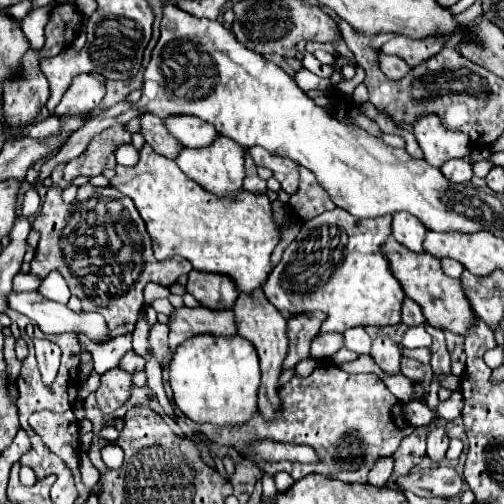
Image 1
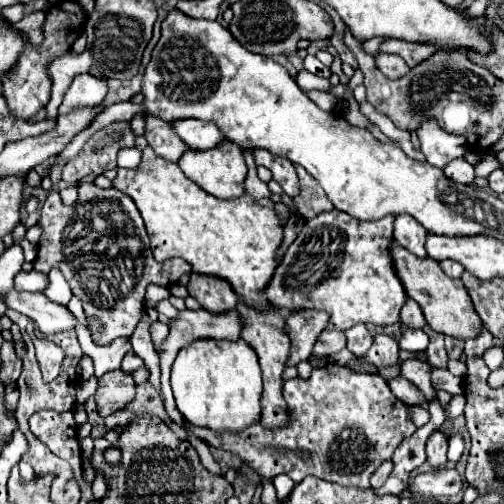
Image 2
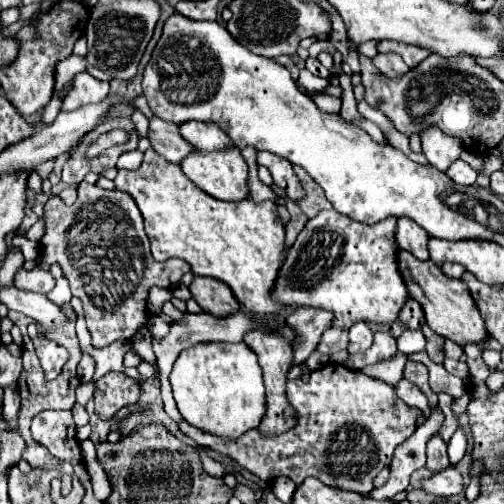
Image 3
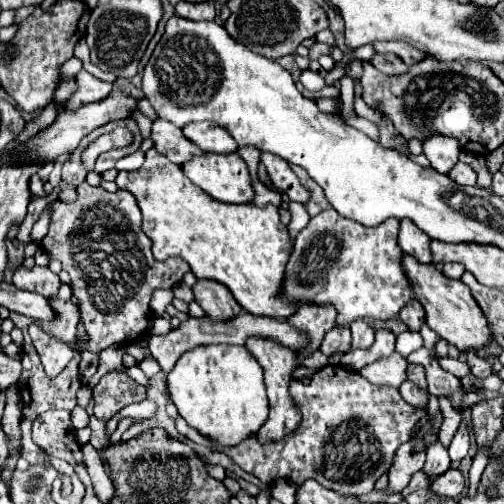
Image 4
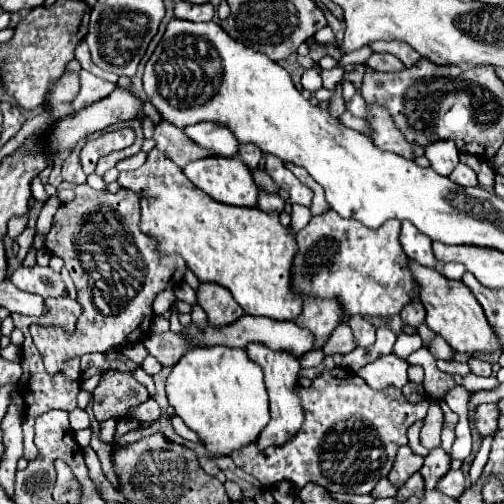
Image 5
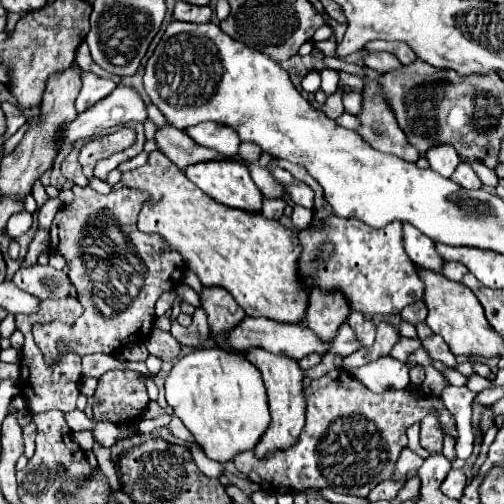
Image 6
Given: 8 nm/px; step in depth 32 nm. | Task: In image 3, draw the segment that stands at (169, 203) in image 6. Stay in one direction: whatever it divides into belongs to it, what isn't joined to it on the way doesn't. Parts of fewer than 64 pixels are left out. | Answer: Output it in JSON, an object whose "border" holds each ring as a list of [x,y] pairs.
{"border":[[[152,148],[144,152],[144,160],[138,170],[118,170],[114,184],[118,190],[124,190],[134,196],[134,202],[144,218],[144,228],[152,244],[154,260],[164,262],[168,258],[182,258],[192,266],[192,274],[224,280],[232,288],[238,302],[248,308],[248,312],[260,316],[286,312],[284,306],[276,304],[268,296],[276,280],[276,272],[284,262],[284,226],[278,220],[276,204],[272,200],[264,200],[260,204],[256,204],[252,198],[244,198],[240,202],[216,200],[204,190],[200,190],[192,180],[188,180],[178,164],[164,160]]]}

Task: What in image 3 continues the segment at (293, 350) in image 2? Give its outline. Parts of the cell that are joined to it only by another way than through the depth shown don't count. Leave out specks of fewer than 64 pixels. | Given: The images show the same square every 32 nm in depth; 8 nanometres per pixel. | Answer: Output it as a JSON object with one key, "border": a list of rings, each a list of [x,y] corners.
{"border":[[[296,308],[286,316],[286,324],[296,332],[296,344],[292,344],[292,364],[302,364],[320,342],[324,330],[330,328],[332,312],[318,308]]]}

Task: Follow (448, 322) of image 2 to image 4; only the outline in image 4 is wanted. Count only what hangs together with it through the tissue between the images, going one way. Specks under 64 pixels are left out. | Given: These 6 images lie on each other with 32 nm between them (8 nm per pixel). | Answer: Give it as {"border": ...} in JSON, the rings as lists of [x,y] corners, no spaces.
{"border":[[[406,254],[402,256],[402,268],[408,276],[414,296],[426,310],[426,324],[440,338],[454,344],[462,352],[466,352],[468,348],[482,348],[492,340],[486,318],[484,318],[480,306],[476,304],[474,296],[470,294],[470,288],[462,280],[446,278],[434,264],[420,264],[416,258],[406,256]]]}

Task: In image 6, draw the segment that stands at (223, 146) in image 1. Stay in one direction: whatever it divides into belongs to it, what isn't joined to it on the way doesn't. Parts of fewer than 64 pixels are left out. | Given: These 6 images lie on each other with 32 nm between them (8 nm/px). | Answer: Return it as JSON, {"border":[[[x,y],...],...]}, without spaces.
{"border":[[[210,160],[210,162],[198,162],[186,166],[186,176],[190,182],[194,182],[202,192],[206,192],[210,198],[218,200],[220,204],[232,206],[232,208],[244,208],[250,212],[260,210],[262,206],[262,192],[250,178],[248,166],[240,160]]]}

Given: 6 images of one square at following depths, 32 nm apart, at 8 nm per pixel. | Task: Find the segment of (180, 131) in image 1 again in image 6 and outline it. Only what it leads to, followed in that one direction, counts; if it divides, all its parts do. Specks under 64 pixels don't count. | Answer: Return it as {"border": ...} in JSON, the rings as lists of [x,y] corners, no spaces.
{"border":[[[200,122],[192,128],[186,130],[186,134],[200,146],[204,148],[212,148],[216,152],[220,152],[222,156],[230,158],[238,154],[238,146],[240,146],[240,138],[238,134],[224,126],[224,124],[214,124],[214,122]]]}

